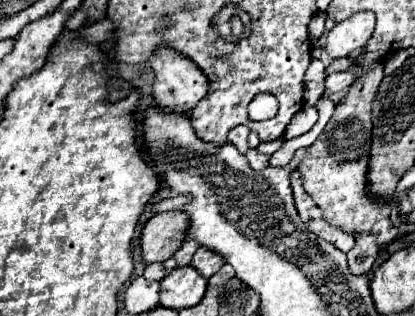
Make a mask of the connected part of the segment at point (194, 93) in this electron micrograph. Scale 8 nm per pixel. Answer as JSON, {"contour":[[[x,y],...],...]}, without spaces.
{"contour":[[[163,48],[159,52],[155,52],[155,56],[151,56],[151,68],[155,70],[155,84],[153,84],[153,96],[159,104],[159,108],[163,108],[163,112],[187,112],[191,114],[191,110],[195,108],[195,104],[207,94],[207,76],[185,56],[177,54],[171,48]]]}

